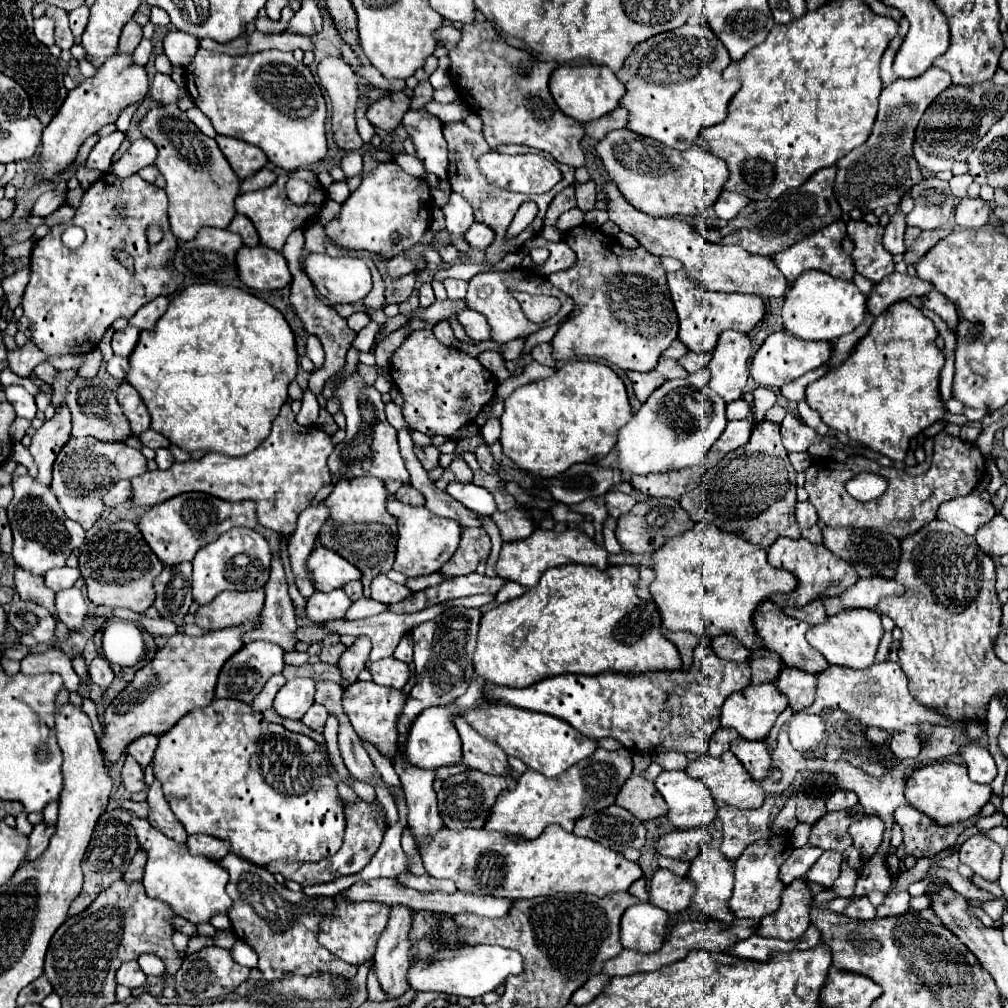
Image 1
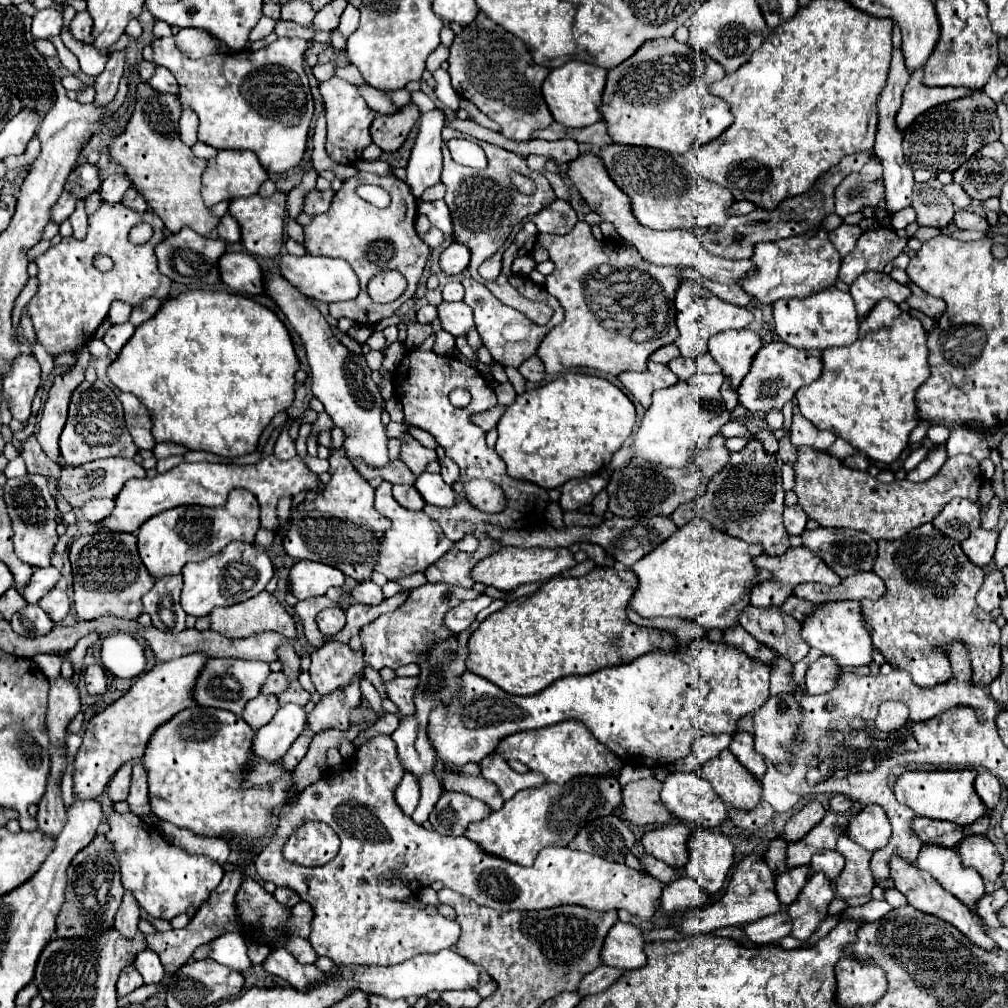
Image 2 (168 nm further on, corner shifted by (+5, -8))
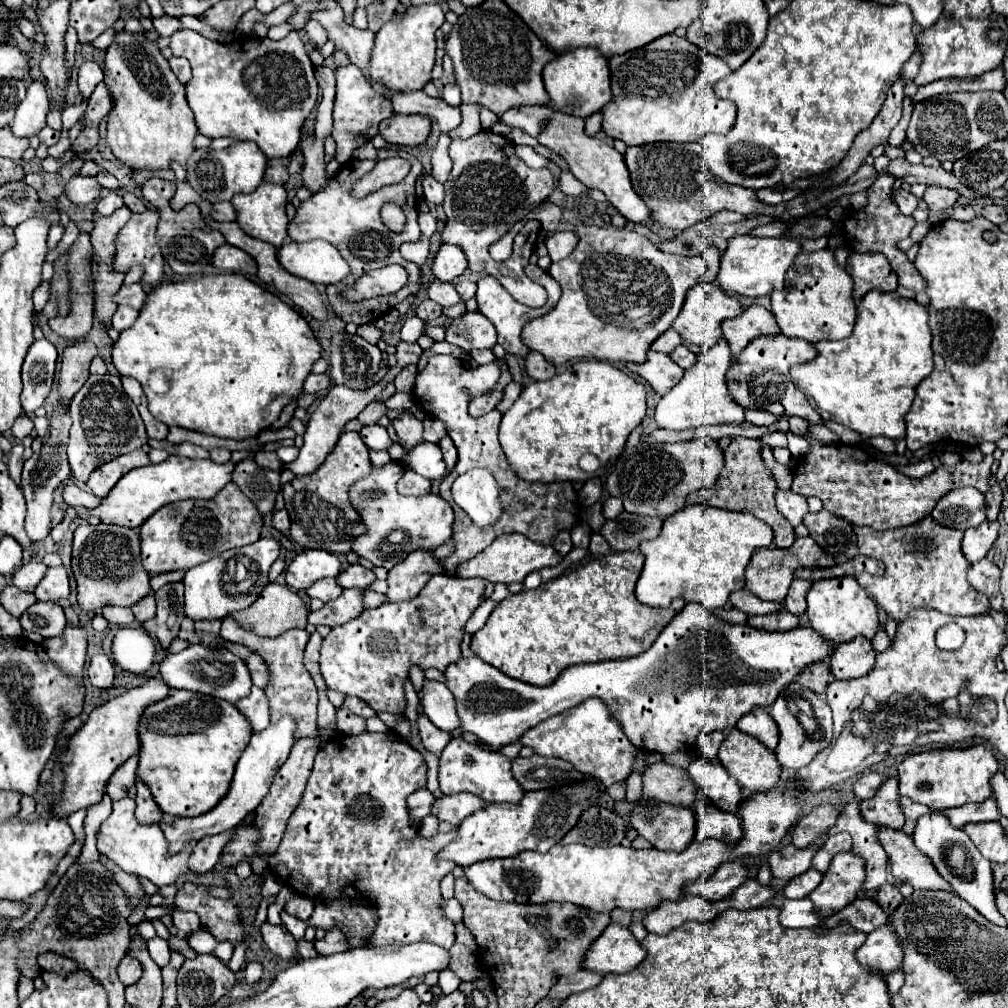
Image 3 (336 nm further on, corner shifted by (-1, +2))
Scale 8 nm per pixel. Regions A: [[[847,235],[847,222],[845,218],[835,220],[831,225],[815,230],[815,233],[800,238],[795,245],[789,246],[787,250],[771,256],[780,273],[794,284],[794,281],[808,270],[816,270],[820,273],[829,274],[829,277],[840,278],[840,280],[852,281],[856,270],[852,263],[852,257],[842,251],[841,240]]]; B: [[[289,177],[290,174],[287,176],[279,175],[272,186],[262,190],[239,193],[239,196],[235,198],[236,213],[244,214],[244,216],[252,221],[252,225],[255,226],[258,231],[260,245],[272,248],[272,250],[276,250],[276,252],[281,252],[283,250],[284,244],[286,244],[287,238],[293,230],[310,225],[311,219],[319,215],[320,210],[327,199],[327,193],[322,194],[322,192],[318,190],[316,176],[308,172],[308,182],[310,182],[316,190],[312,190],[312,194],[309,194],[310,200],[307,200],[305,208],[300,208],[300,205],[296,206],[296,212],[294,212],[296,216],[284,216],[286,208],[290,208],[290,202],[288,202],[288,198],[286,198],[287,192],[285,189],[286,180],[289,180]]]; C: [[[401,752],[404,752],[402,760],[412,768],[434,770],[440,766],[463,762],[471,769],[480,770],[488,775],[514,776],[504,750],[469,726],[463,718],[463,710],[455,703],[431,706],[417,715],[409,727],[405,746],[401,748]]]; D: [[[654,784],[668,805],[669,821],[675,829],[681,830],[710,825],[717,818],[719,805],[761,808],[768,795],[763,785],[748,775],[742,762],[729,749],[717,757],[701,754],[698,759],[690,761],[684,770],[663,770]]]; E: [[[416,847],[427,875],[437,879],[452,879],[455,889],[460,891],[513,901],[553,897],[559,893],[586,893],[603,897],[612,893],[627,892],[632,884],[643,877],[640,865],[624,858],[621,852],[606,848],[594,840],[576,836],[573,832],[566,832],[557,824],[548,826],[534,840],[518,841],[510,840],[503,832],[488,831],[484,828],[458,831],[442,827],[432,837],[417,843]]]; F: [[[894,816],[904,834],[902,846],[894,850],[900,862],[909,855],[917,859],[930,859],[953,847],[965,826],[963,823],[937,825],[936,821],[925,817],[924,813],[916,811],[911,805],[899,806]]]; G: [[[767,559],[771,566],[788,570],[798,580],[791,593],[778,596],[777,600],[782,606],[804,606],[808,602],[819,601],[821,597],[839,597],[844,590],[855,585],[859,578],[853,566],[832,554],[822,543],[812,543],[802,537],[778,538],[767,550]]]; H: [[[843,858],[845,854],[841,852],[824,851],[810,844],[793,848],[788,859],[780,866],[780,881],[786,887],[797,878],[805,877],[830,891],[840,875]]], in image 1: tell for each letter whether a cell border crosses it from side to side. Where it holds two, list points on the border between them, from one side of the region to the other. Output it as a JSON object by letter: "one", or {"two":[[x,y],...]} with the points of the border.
{"A":"one","B":"one","C":{"two":[[462,717],[454,716],[452,718],[452,723],[457,729],[462,747],[462,761]]},"D":{"two":[[686,769],[688,773],[704,784],[718,805]]},"E":"one","F":"one","G":"one","H":{"two":[[824,851],[804,874],[805,876]]}}

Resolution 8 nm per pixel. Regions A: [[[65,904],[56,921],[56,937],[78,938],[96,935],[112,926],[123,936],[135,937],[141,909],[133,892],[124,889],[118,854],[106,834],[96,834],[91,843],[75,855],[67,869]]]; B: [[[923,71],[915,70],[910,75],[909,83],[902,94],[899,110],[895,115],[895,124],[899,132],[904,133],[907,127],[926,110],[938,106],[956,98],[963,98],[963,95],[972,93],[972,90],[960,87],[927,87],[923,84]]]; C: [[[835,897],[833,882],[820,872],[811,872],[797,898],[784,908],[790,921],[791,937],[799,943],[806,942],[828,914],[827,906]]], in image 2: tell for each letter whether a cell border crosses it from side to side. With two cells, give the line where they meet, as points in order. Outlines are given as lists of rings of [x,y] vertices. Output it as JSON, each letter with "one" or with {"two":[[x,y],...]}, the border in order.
{"A":{"two":[[124,889],[113,918],[113,925]]},"B":"one","C":"one"}

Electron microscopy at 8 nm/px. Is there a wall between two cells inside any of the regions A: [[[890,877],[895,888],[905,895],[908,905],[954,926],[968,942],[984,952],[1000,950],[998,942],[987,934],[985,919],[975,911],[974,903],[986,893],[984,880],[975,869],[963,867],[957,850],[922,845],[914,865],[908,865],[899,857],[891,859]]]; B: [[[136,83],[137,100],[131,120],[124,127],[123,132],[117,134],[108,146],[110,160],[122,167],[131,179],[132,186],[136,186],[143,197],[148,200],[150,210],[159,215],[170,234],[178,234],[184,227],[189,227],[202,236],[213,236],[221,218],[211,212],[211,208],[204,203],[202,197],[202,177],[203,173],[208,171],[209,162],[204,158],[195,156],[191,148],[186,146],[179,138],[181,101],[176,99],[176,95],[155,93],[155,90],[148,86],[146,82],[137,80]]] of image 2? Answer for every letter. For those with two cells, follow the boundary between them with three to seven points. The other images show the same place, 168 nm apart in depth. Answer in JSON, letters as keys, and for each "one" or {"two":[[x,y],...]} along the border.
{"A":{"two":[[915,863],[944,888],[974,911]]},"B":"one"}

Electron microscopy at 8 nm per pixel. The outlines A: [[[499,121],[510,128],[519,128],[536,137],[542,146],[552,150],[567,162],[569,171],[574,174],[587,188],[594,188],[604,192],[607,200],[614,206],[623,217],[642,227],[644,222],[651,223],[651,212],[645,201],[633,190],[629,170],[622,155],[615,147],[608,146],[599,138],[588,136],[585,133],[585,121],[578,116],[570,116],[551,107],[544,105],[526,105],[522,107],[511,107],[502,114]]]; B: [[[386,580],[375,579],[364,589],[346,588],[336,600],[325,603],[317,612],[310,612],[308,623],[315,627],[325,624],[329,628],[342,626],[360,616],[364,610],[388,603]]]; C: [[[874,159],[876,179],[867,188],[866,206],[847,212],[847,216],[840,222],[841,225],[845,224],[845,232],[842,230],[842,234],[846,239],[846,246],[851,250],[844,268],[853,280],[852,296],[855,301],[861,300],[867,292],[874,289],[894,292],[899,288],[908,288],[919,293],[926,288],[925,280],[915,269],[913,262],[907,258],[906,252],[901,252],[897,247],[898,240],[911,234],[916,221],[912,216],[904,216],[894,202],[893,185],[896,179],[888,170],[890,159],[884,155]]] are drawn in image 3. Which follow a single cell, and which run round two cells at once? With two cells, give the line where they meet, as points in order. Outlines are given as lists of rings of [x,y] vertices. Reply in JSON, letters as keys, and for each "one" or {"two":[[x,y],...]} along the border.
{"A":{"two":[[551,109],[543,123],[536,137]]},"B":{"two":[[385,593],[369,589],[362,596],[364,609]]},"C":{"two":[[851,251],[880,251],[896,276],[899,287]]}}

